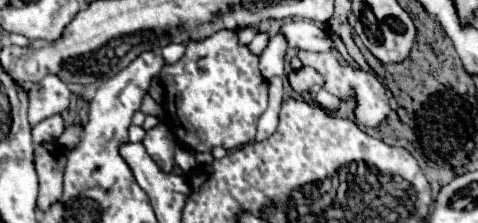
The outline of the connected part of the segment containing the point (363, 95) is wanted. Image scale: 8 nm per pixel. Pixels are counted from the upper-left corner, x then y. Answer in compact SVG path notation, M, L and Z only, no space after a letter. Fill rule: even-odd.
M299 52L299 60L303 62L303 66L311 66L315 70L319 70L325 76L325 88L335 94L341 100L349 100L353 98L357 102L355 114L357 120L363 122L365 126L379 126L387 114L389 114L389 102L385 96L385 90L381 86L381 82L375 78L375 74L365 72L365 70L353 70L351 66L341 66L339 60L331 54L331 52Z

